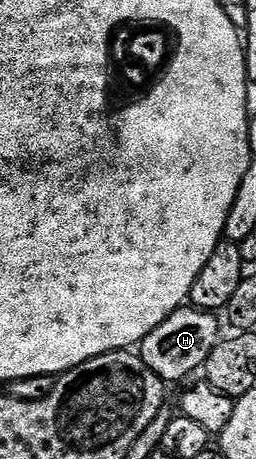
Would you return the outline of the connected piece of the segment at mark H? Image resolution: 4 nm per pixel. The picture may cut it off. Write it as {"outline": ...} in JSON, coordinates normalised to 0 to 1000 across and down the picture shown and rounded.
{"outline":[[[750,671],[688,675],[543,747],[551,782],[574,793],[574,802],[590,802],[590,810],[617,815],[648,837],[707,832],[766,806],[773,813],[867,734],[871,725],[848,693],[844,682],[809,675]]]}

